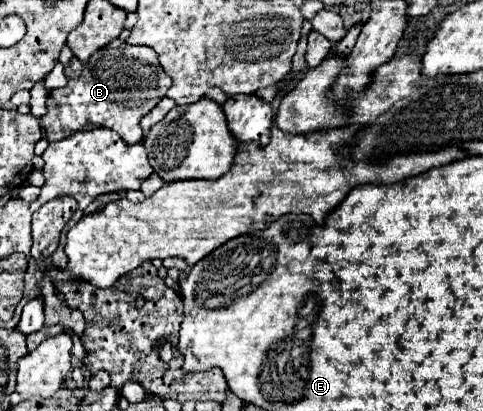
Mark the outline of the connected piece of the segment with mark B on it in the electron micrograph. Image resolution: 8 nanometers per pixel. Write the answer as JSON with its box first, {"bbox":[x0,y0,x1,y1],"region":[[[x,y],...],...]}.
{"bbox":[40,38,172,144],"region":[[[116,38],[112,40],[104,50],[98,50],[88,64],[80,62],[78,58],[72,58],[70,66],[66,66],[68,86],[52,90],[48,94],[48,112],[40,118],[40,124],[44,126],[48,142],[58,142],[68,136],[72,136],[78,130],[90,130],[90,128],[110,128],[120,134],[120,138],[128,144],[138,144],[144,138],[144,132],[140,128],[142,116],[146,116],[164,96],[166,90],[172,86],[172,78],[168,78],[162,72],[162,66],[158,64],[156,52],[146,46],[128,46],[124,40]]]}

